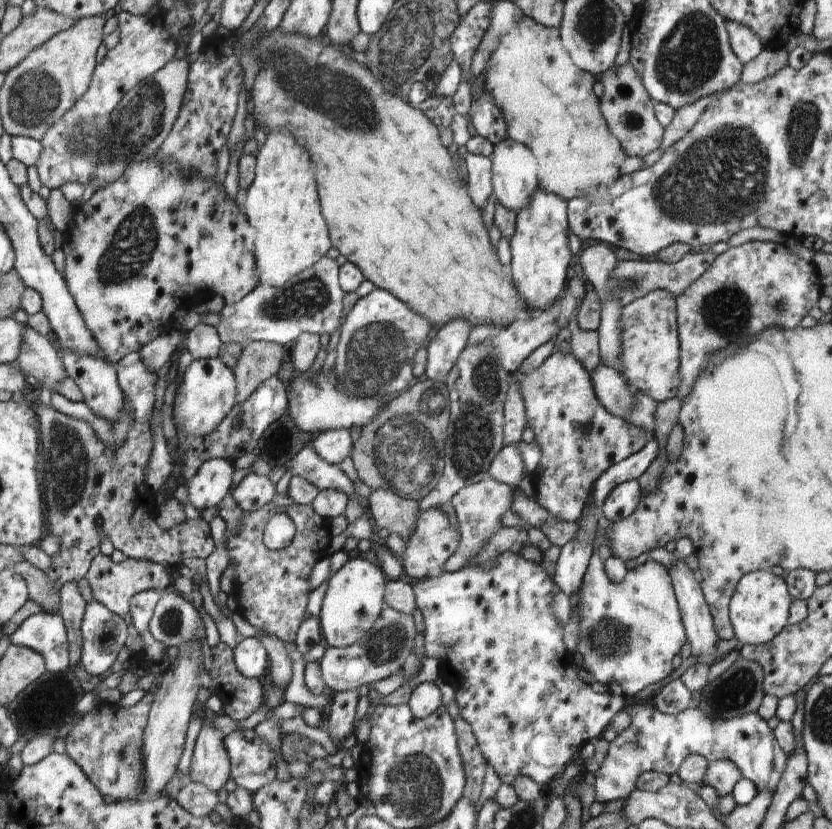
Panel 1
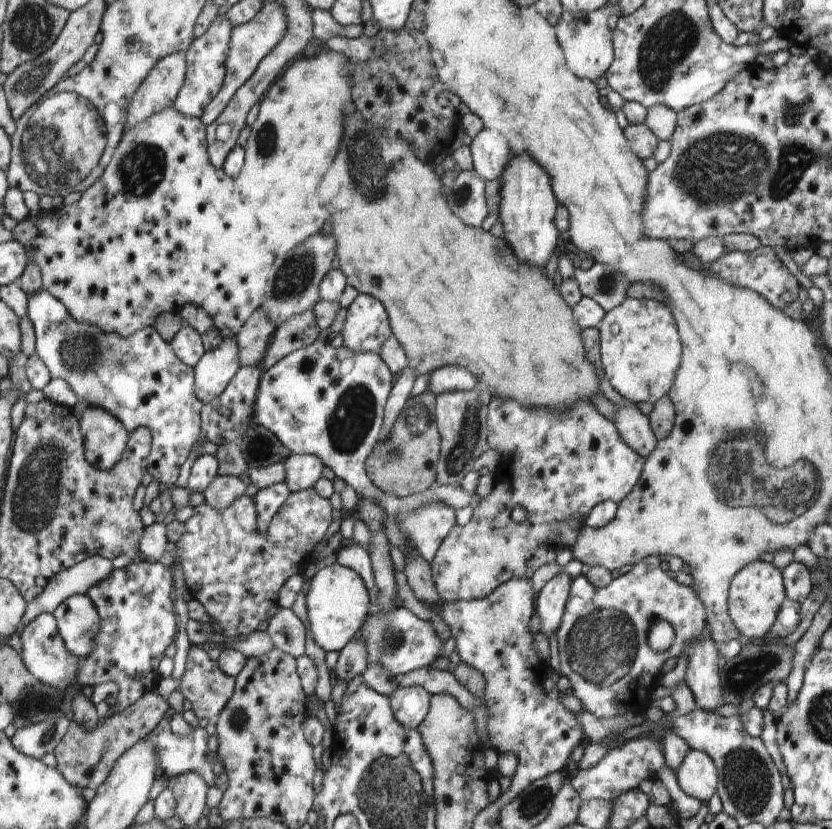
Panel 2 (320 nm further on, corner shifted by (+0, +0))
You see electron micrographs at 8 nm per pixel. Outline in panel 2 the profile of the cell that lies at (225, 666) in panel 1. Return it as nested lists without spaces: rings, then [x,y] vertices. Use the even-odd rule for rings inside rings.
[[[193,645],[188,652],[186,668],[178,690],[184,695],[184,699],[192,704],[192,710],[198,719],[206,718],[210,723],[216,723],[220,712],[226,708],[228,700],[234,692],[235,679],[227,676],[218,665],[217,660],[212,660],[208,654],[208,646]]]

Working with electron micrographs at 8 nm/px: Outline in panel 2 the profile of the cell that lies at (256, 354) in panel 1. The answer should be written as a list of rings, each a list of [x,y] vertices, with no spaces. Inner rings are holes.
[[[264,308],[256,310],[252,318],[243,326],[243,329],[235,337],[240,366],[254,368],[260,364],[264,352],[268,350],[268,342],[276,330],[274,322],[268,318]]]

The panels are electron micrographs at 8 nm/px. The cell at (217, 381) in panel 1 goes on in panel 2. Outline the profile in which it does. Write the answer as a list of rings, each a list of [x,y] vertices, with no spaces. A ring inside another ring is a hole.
[[[223,338],[218,349],[206,352],[194,367],[195,395],[200,402],[208,404],[218,398],[240,368],[236,339]]]

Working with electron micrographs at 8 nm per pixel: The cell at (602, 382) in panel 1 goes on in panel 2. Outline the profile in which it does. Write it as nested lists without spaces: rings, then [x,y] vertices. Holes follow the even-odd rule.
[[[635,403],[628,406],[615,406],[613,423],[619,430],[624,442],[646,460],[646,456],[656,449],[654,436],[648,416],[644,416]]]

